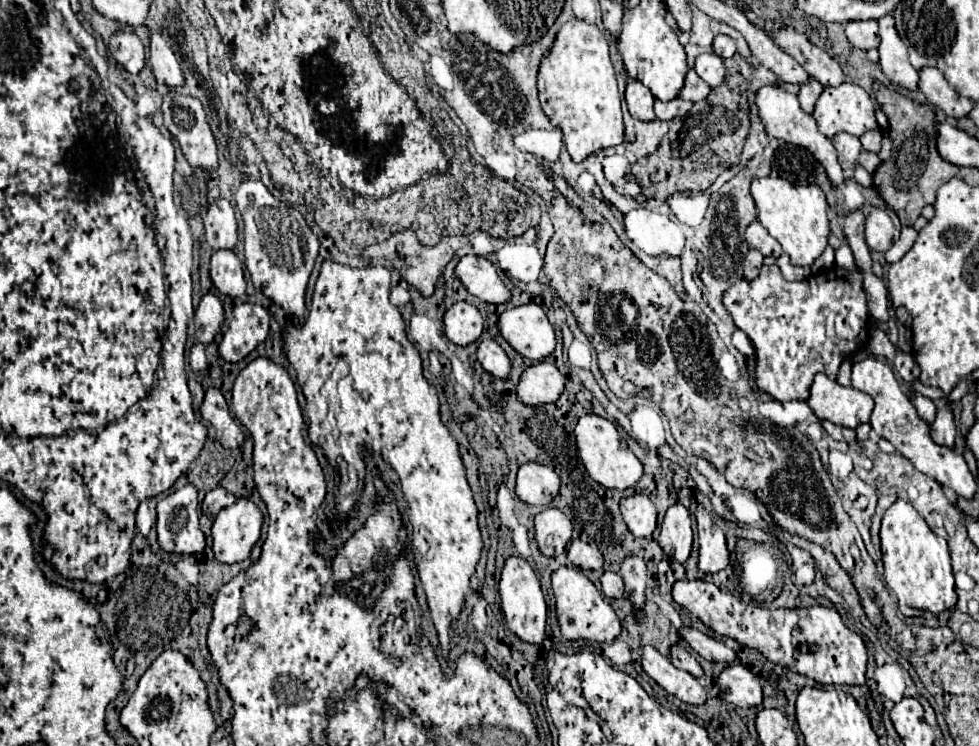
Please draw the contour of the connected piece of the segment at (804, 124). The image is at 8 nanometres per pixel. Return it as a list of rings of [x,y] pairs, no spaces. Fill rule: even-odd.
[[[762,86],[758,92],[756,92],[756,106],[758,106],[758,116],[766,128],[766,132],[772,136],[772,138],[778,138],[778,140],[784,140],[784,142],[790,142],[790,144],[796,144],[796,146],[804,146],[808,148],[818,160],[820,164],[826,168],[826,174],[828,178],[832,180],[834,186],[838,186],[844,176],[842,176],[842,168],[838,164],[838,158],[836,158],[836,150],[832,146],[832,142],[818,130],[818,124],[816,120],[812,118],[812,114],[806,114],[800,104],[798,104],[798,98],[796,94],[790,94],[786,90],[782,90],[780,86]]]

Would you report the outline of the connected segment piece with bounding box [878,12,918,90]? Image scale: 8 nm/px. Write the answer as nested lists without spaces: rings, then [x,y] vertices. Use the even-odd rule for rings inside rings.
[[[886,14],[884,18],[878,20],[878,26],[880,26],[880,46],[878,46],[878,52],[880,52],[880,66],[882,66],[882,72],[888,76],[890,82],[894,84],[900,84],[908,90],[916,90],[918,86],[918,72],[916,68],[910,64],[908,60],[908,50],[900,38],[900,34],[896,32],[896,26],[894,26],[894,14]]]

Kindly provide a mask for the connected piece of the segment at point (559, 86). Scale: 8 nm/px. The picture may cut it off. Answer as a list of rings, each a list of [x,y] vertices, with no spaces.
[[[568,20],[556,34],[554,46],[542,58],[538,70],[538,96],[546,116],[562,130],[564,146],[574,162],[588,154],[622,144],[624,124],[616,72],[608,56],[608,42],[598,26],[584,20]]]

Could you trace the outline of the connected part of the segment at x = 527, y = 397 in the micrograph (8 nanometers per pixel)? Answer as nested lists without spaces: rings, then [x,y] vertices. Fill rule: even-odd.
[[[538,362],[524,370],[518,384],[518,400],[530,406],[556,402],[564,390],[564,376],[550,362]]]

